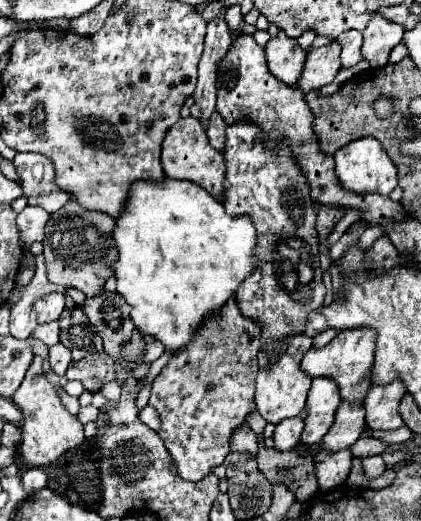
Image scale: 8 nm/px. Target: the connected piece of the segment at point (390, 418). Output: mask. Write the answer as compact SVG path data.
M391 382L387 386L371 386L365 398L367 426L371 430L395 430L403 426L399 414L399 400L403 398L405 388L401 382Z

